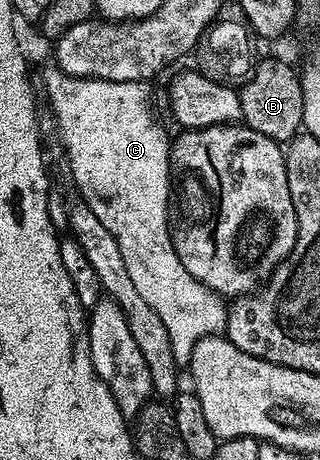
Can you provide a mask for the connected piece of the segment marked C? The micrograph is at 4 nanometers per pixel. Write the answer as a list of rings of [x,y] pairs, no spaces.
[[[49,63],[43,69],[43,81],[47,84],[47,97],[51,100],[51,109],[55,112],[55,121],[59,124],[59,133],[63,136],[63,149],[67,152],[67,161],[71,164],[71,177],[75,180],[75,185],[79,188],[78,196],[93,211],[93,215],[97,215],[97,219],[101,219],[101,223],[105,223],[105,228],[109,230],[109,235],[113,235],[117,239],[117,247],[121,247],[121,259],[125,259],[125,267],[129,271],[129,275],[133,278],[133,284],[137,286],[137,292],[145,298],[145,303],[149,303],[149,307],[153,307],[153,311],[157,311],[158,318],[161,323],[165,323],[165,331],[169,333],[169,343],[173,349],[176,366],[183,367],[188,364],[193,355],[194,348],[197,343],[201,343],[206,337],[220,336],[227,328],[227,311],[228,306],[225,304],[224,298],[207,289],[197,279],[193,279],[193,275],[189,275],[189,271],[185,271],[185,267],[181,263],[181,259],[175,250],[175,242],[173,240],[173,232],[167,226],[167,204],[172,204],[173,189],[171,193],[171,167],[173,168],[172,146],[167,143],[167,137],[159,130],[155,123],[154,117],[151,115],[151,109],[147,106],[147,89],[148,86],[144,82],[109,82],[102,81],[101,78],[77,78],[65,74],[58,68],[55,63]]]

